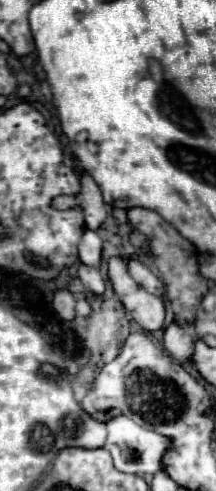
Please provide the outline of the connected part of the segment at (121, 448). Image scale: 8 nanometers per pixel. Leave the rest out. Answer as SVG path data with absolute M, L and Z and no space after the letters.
M114 417L112 421L106 423L106 427L108 427L108 439L104 443L104 449L110 451L110 455L114 459L114 467L118 471L144 475L144 473L158 473L162 469L162 457L172 447L170 437L160 435L150 429L144 429L136 421L132 421L130 417Z

